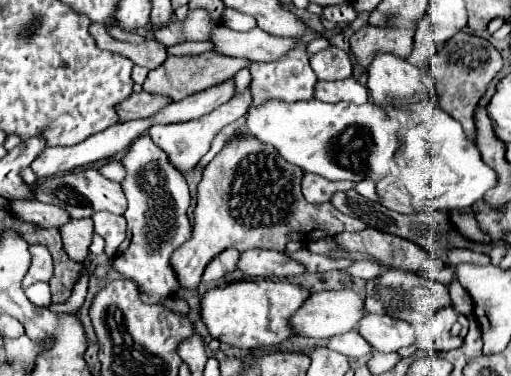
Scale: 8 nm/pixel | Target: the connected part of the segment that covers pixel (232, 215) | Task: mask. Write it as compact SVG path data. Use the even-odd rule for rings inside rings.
M251 134L231 138L223 150L203 170L203 180L197 188L197 208L193 236L171 256L171 264L179 274L181 288L195 290L207 264L227 248L247 252L251 248L285 250L289 240L311 242L333 238L341 232L359 232L363 222L339 212L333 204L311 204L301 194L299 166L289 164L281 154Z

